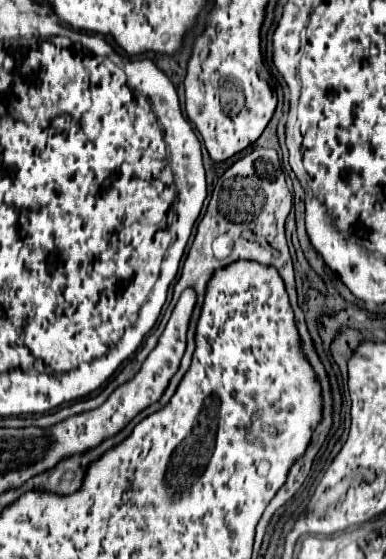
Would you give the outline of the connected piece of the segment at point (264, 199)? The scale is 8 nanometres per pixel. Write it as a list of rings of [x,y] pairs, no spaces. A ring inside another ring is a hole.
[[[253,149],[251,153],[241,157],[237,163],[233,163],[219,177],[219,181],[217,181],[217,185],[213,189],[211,201],[207,205],[207,211],[205,211],[201,223],[197,225],[195,241],[193,241],[193,245],[189,249],[189,255],[187,255],[187,259],[183,263],[181,277],[179,277],[177,285],[174,286],[173,297],[167,306],[165,314],[163,314],[155,331],[146,337],[143,347],[139,349],[139,353],[136,353],[133,361],[129,361],[121,369],[121,373],[125,369],[131,369],[133,373],[137,373],[137,369],[141,367],[148,353],[157,345],[158,338],[165,329],[181,293],[185,289],[189,289],[189,287],[197,293],[197,305],[195,305],[193,315],[191,315],[191,329],[193,329],[193,323],[195,323],[195,319],[199,315],[199,307],[201,307],[201,301],[203,301],[203,295],[205,295],[205,285],[211,279],[213,271],[217,267],[225,267],[225,265],[229,265],[229,263],[233,263],[237,259],[253,259],[253,261],[277,267],[279,275],[283,277],[283,281],[287,285],[287,291],[289,291],[289,299],[291,299],[291,305],[293,305],[293,311],[295,311],[295,323],[297,323],[299,331],[303,331],[303,335],[305,335],[307,333],[305,315],[303,315],[303,309],[297,303],[293,263],[291,263],[291,255],[289,255],[289,247],[287,247],[287,239],[285,239],[285,219],[287,219],[287,215],[291,211],[291,205],[293,205],[293,195],[287,189],[285,175],[283,175],[277,151],[273,151],[273,149]],[[217,235],[229,235],[233,239],[233,251],[231,251],[231,255],[227,259],[213,257],[211,245],[213,245],[213,239]]]

